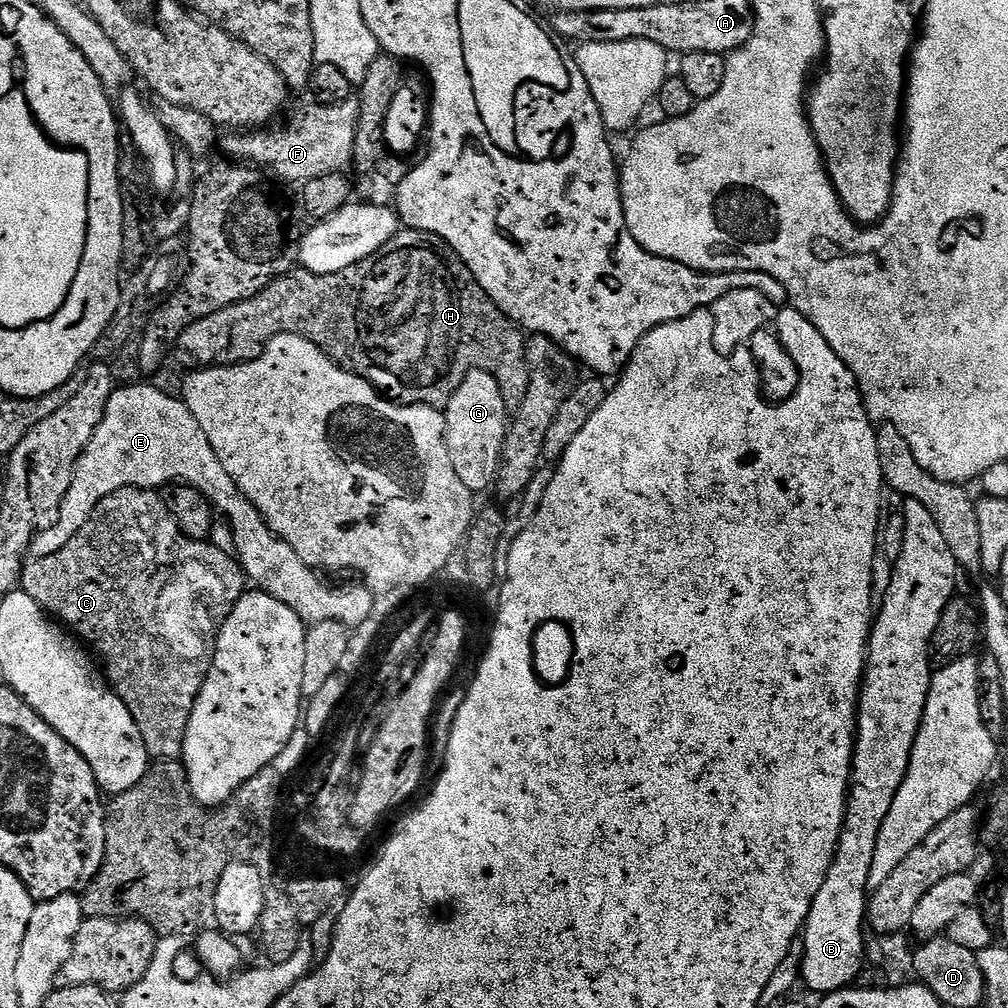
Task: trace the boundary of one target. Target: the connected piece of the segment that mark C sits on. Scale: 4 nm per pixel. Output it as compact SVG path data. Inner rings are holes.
M123 488L102 498L102 502L98 502L98 506L92 517L86 522L86 526L82 526L82 530L78 530L78 534L74 534L74 538L70 538L70 542L66 542L66 546L62 546L62 550L49 556L29 559L24 565L24 571L20 573L19 587L26 594L30 594L30 598L34 598L34 602L38 602L38 606L43 608L49 617L55 618L65 629L75 633L95 653L98 660L98 655L100 655L99 663L102 668L102 663L104 663L103 671L106 673L106 679L116 696L122 698L126 710L130 710L130 714L142 734L142 742L146 746L149 757L153 761L180 760L184 755L186 726L190 722L194 702L206 682L212 665L212 654L216 651L216 635L220 633L220 627L226 622L230 610L234 610L234 606L246 591L245 572L240 567L240 561L236 556L227 556L208 540L191 540L189 536L184 536L178 522L174 522L170 510L166 510L163 495L159 491L150 488Z

